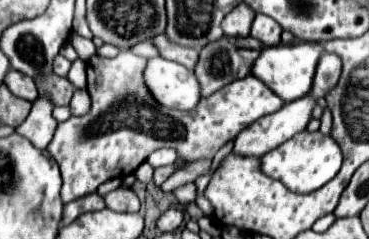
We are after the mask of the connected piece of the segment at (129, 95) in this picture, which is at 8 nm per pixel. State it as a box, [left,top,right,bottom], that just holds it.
[47,49,283,203]

